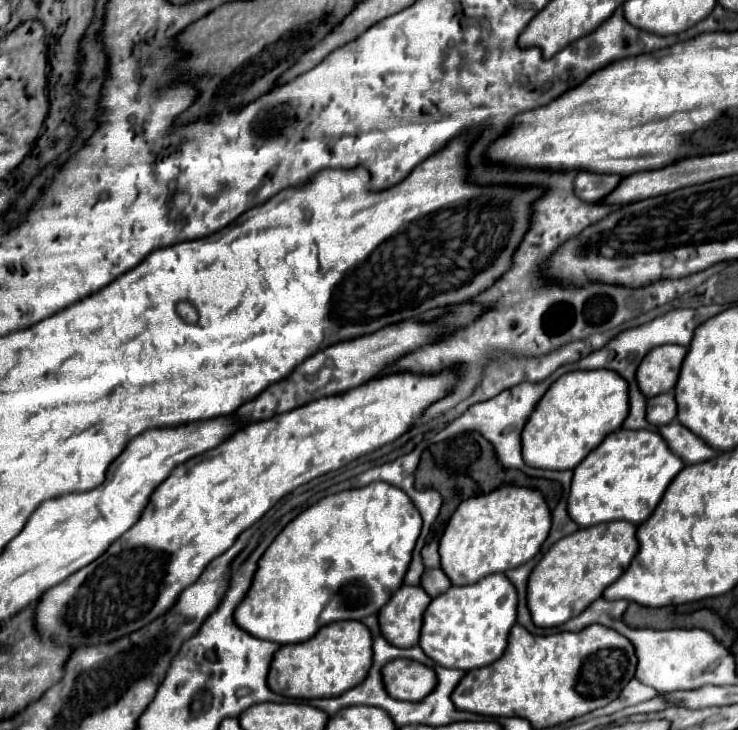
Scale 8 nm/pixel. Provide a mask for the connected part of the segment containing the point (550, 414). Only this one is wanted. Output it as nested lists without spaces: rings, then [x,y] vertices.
[[[572,371],[562,375],[542,397],[522,431],[522,457],[538,469],[576,469],[606,435],[620,429],[630,409],[628,383],[612,371]]]

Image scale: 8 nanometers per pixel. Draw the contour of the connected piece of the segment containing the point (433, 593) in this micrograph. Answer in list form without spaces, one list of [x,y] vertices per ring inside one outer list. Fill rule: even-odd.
[[[426,569],[420,581],[420,587],[430,595],[430,597],[438,597],[440,593],[446,593],[448,587],[452,583],[448,581],[446,573],[442,569]]]

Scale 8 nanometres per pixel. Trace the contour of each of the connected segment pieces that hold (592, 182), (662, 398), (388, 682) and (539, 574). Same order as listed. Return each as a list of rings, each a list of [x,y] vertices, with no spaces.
[[[580,171],[574,179],[574,191],[576,197],[580,197],[582,201],[596,205],[602,203],[608,197],[608,193],[616,189],[620,179],[622,179],[620,175],[596,175],[596,173]]]
[[[662,393],[656,397],[648,399],[646,405],[646,417],[652,425],[668,425],[676,419],[678,413],[678,405],[674,401],[674,393]]]
[[[396,659],[382,669],[384,685],[390,697],[400,701],[422,701],[436,687],[432,667],[412,659]]]
[[[610,521],[604,525],[604,531],[602,525],[594,525],[562,537],[540,559],[528,579],[528,607],[532,621],[538,627],[558,627],[578,617],[590,603],[602,597],[610,583],[614,583],[628,569],[636,553],[636,527],[628,521]]]

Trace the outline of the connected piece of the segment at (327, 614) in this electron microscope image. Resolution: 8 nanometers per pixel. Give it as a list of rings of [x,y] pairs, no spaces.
[[[370,483],[360,489],[328,495],[302,511],[272,541],[272,545],[258,561],[254,583],[244,601],[238,605],[234,619],[240,627],[258,639],[290,645],[308,641],[328,623],[374,615],[404,583],[404,573],[408,571],[408,561],[412,559],[420,529],[422,517],[418,509],[410,497],[404,495],[404,491],[390,483]]]

